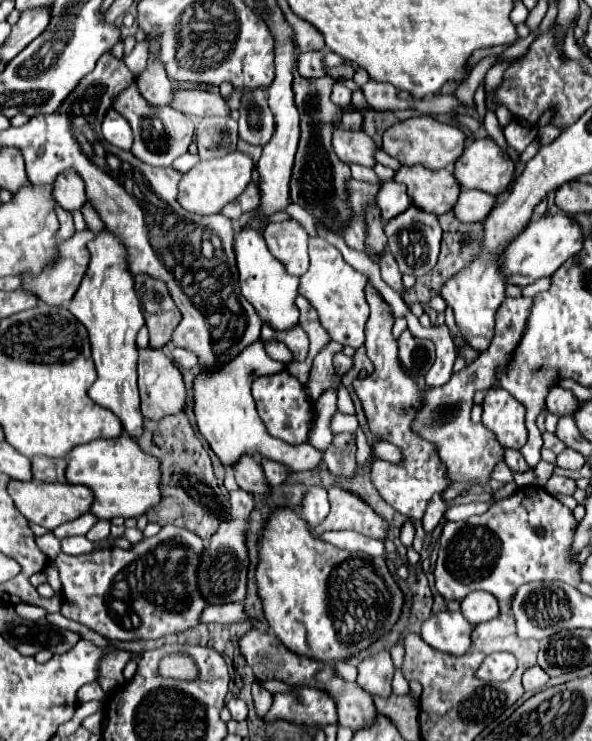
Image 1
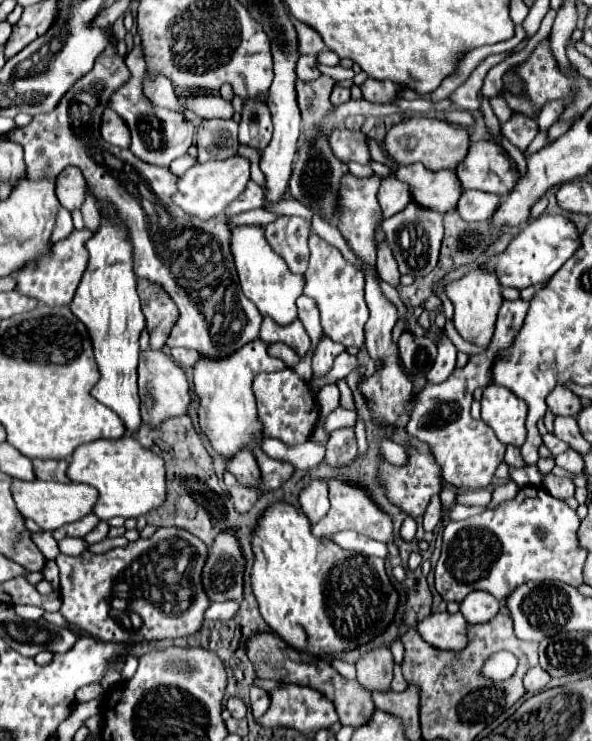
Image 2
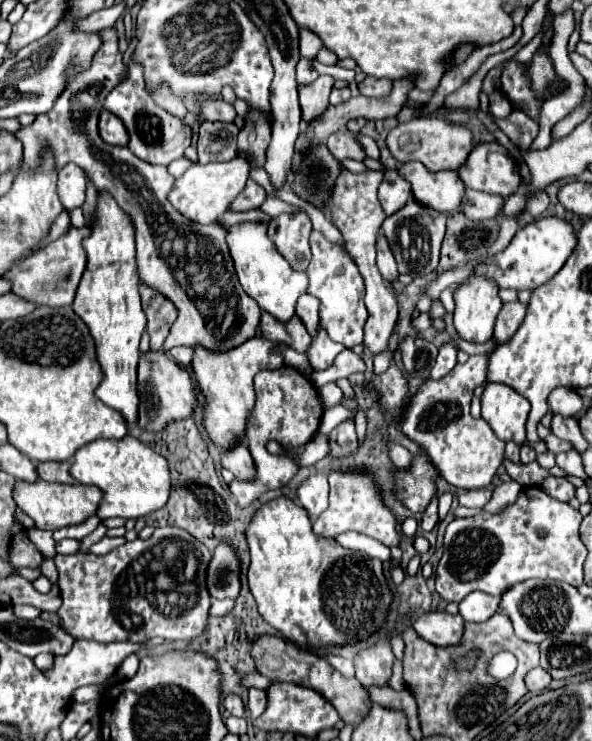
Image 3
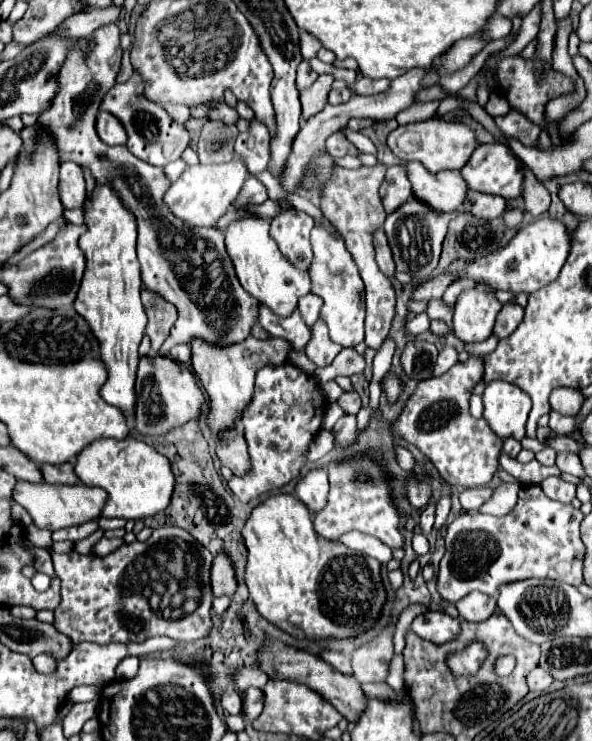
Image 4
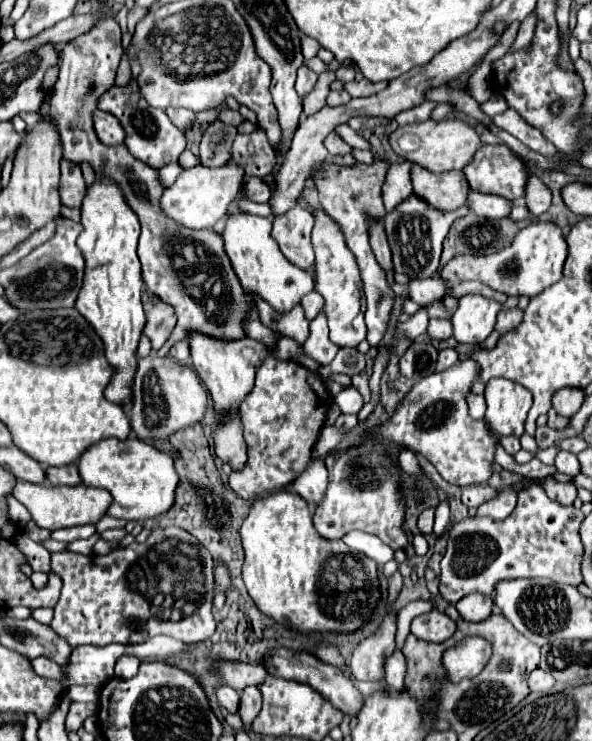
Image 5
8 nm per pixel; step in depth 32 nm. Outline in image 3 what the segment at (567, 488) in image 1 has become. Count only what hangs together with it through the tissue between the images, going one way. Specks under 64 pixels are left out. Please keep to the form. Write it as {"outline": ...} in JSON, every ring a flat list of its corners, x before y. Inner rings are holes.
{"outline":[[546,476,542,482,542,490,548,492,548,496,554,496,560,502,568,502,574,498,574,484,570,484,566,478,556,478,556,476]]}

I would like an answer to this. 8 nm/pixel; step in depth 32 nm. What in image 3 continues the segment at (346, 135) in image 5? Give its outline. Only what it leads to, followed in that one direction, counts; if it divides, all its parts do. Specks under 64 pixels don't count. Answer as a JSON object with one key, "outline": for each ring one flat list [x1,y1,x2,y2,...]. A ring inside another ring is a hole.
{"outline":[[360,134,360,136,358,136,358,140,360,140,360,144,364,146,364,150,366,150,366,154,368,154,370,158,380,160,380,148,378,148,378,144,376,144,372,138,364,138,364,136]]}

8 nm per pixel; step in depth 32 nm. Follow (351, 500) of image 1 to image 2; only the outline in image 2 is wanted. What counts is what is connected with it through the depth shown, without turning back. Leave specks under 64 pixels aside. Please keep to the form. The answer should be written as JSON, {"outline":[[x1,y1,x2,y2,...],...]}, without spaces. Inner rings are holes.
{"outline":[[332,480,330,482,330,510,324,516,324,520,312,526,312,534,326,536,332,532,342,532,342,530,354,530,380,542,392,542,392,520,382,510,378,510,378,506,368,498,368,494,362,488,346,486,340,480]]}

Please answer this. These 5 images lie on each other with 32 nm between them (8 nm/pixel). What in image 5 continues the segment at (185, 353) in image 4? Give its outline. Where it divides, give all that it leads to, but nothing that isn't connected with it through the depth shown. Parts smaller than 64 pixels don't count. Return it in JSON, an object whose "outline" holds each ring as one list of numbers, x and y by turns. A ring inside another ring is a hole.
{"outline":[[188,342,174,344,172,350,170,350,170,358,178,360,178,362,188,362,190,360,190,346,188,346]]}

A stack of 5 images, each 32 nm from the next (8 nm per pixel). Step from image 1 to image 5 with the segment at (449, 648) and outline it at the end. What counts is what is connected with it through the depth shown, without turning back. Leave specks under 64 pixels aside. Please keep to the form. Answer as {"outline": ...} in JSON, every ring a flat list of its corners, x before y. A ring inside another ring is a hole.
{"outline":[[438,610,416,616,412,620,412,634,420,640,440,644,440,642,452,638,454,632,456,632,456,622]]}

